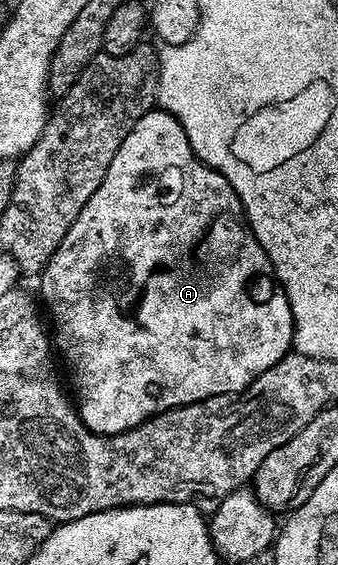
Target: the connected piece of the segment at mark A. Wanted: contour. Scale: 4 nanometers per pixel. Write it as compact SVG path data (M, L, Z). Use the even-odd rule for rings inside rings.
M154 109L143 117L139 117L139 121L135 121L135 129L131 129L131 133L127 133L127 137L123 137L123 145L119 145L119 153L115 153L115 157L111 157L111 165L107 169L99 189L95 189L95 193L91 193L87 205L83 205L83 209L79 213L79 217L75 217L71 229L67 229L59 249L49 258L49 264L46 265L44 271L40 272L39 279L41 279L40 302L43 304L47 315L47 310L49 310L49 315L53 318L53 327L51 323L52 342L55 344L56 350L57 347L61 350L61 355L65 358L66 365L69 366L69 375L73 378L74 392L72 391L72 394L75 396L77 415L83 421L83 425L87 425L87 429L94 431L96 435L118 435L127 429L137 427L143 421L147 421L153 415L158 415L161 411L170 411L173 407L191 405L195 401L203 401L207 397L237 395L243 389L247 389L247 385L251 385L251 381L255 381L255 377L259 377L259 373L267 373L267 369L271 369L271 365L275 365L284 355L290 354L291 348L294 346L291 305L287 301L285 291L281 288L276 273L273 272L273 266L263 249L263 245L259 245L259 241L253 235L253 230L250 229L248 222L243 221L241 202L235 193L235 189L229 184L227 177L223 177L218 171L211 169L197 158L196 153L191 149L191 141L187 141L187 133L183 133L183 125L179 125L179 121L175 117L171 117L171 113L160 109Z

